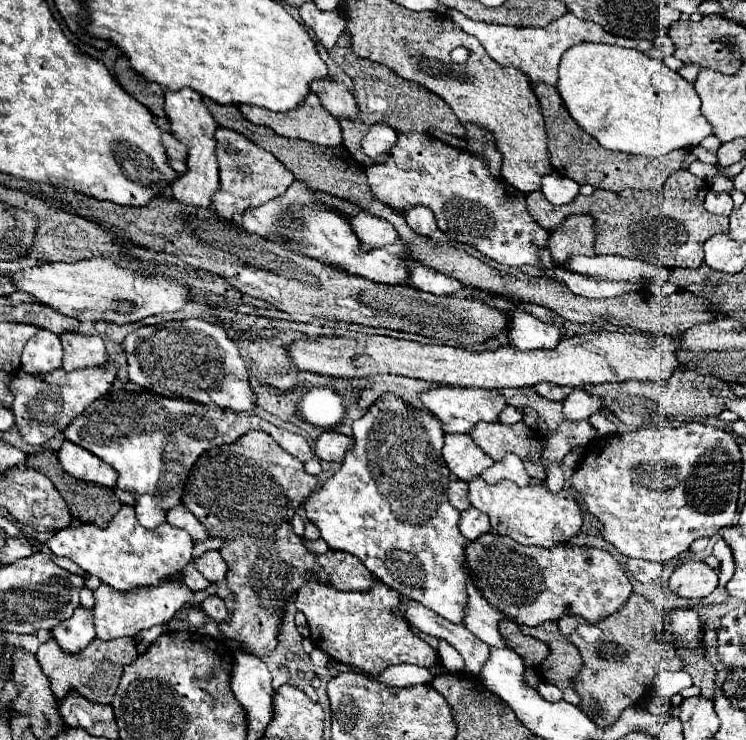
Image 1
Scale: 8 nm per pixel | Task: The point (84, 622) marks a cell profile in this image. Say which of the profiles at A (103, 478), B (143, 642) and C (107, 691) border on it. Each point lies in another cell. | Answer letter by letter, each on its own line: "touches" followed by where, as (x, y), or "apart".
A: apart
B: apart
C: touches (68, 651)

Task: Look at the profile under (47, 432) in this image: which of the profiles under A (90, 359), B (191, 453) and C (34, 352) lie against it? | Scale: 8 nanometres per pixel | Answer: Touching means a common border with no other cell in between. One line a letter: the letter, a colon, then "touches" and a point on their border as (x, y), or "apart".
A: touches (83, 368)
B: touches (87, 408)
C: touches (39, 374)

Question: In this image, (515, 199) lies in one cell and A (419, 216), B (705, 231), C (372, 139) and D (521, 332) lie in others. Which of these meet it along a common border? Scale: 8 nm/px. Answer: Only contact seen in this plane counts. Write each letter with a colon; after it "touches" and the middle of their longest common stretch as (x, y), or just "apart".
A: touches (428, 208)
B: touches (532, 216)
C: touches (394, 145)
D: apart

